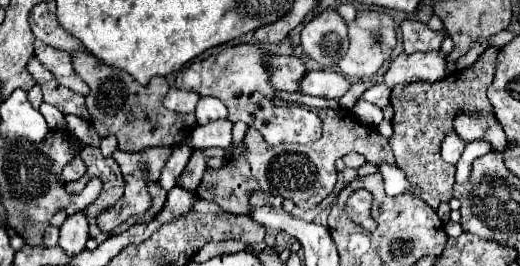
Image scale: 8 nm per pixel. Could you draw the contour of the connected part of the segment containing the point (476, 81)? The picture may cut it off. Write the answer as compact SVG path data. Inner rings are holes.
M488 48L480 60L466 68L456 70L454 74L446 76L444 80L436 84L428 82L414 82L410 86L396 86L390 94L390 102L394 106L394 134L390 138L390 148L394 152L398 168L406 174L408 182L412 186L420 186L420 198L434 210L438 210L440 202L446 202L452 198L452 184L454 184L454 166L442 162L440 158L440 144L448 132L454 130L452 118L458 110L468 112L480 112L480 114L492 114L492 106L486 98L486 90L494 78L496 68L496 48ZM424 138L424 152L420 142Z

